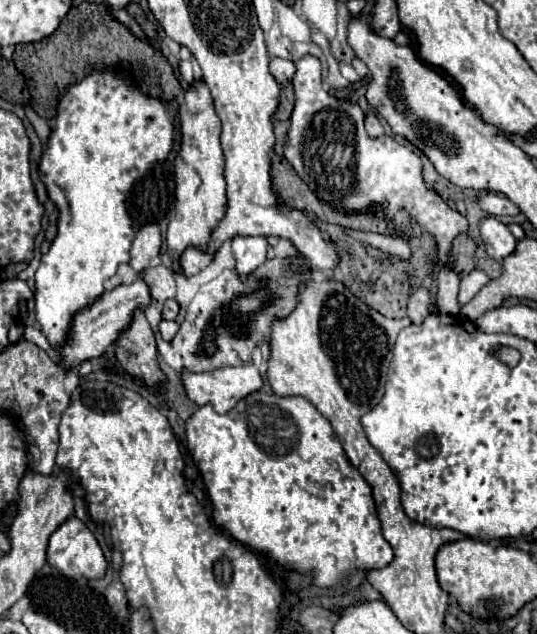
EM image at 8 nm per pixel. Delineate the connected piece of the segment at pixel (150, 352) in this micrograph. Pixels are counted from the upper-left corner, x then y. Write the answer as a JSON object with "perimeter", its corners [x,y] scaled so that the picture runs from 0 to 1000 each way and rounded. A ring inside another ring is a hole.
{"perimeter":[[[263,486],[248,492],[240,517],[218,530],[214,562],[233,587],[266,596],[277,609],[292,609],[292,603],[300,599],[304,590],[292,574],[289,530]]]}

